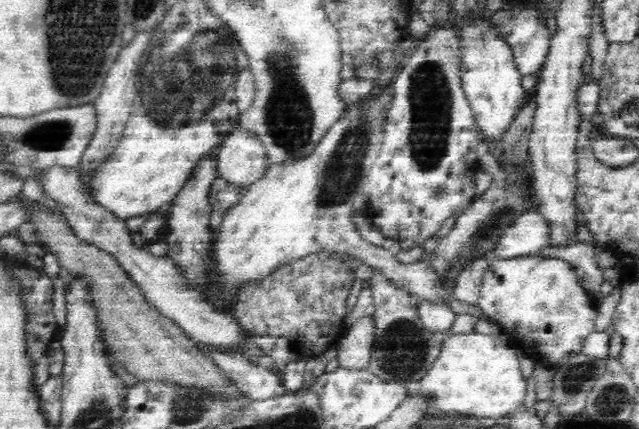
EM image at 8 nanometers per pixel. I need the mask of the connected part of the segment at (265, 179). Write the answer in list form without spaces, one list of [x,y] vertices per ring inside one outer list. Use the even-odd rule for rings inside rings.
[[[375,85],[369,93],[364,94],[359,100],[353,101],[351,104],[346,105],[343,112],[339,113],[337,117],[333,121],[331,121],[331,125],[327,125],[327,129],[325,133],[315,141],[315,145],[309,146],[304,153],[301,153],[299,157],[293,157],[291,159],[285,159],[286,161],[281,162],[271,162],[269,164],[269,169],[261,179],[255,181],[255,183],[249,184],[249,188],[245,195],[241,196],[241,199],[238,201],[237,205],[230,211],[227,212],[226,219],[222,225],[222,231],[219,236],[215,237],[215,245],[214,245],[214,258],[218,261],[219,271],[222,274],[222,293],[226,293],[226,297],[231,297],[231,301],[234,300],[235,291],[237,290],[237,283],[241,281],[241,279],[245,279],[245,277],[257,277],[259,275],[267,276],[271,270],[279,267],[279,265],[283,265],[285,263],[289,263],[289,261],[293,261],[295,259],[299,259],[300,257],[309,255],[310,253],[319,253],[319,252],[330,252],[330,253],[340,253],[340,254],[349,254],[351,257],[355,257],[355,259],[360,260],[362,263],[366,263],[377,271],[377,273],[382,276],[391,277],[394,281],[401,281],[401,279],[406,279],[406,283],[408,283],[408,289],[410,291],[416,291],[416,293],[420,293],[421,299],[438,299],[438,297],[445,298],[447,301],[445,294],[441,292],[441,289],[435,289],[433,282],[431,282],[432,273],[429,272],[429,268],[425,268],[423,266],[423,262],[421,260],[405,265],[397,262],[395,260],[395,256],[391,254],[387,249],[382,246],[373,245],[366,240],[361,238],[361,233],[357,230],[355,223],[353,223],[353,219],[351,219],[351,213],[353,211],[353,199],[355,199],[355,195],[361,195],[363,186],[368,181],[369,171],[372,169],[377,154],[379,153],[381,143],[383,141],[383,135],[386,132],[386,125],[390,123],[390,113],[391,109],[394,108],[395,105],[395,89],[393,85],[387,85],[387,87],[380,87],[379,85]]]

